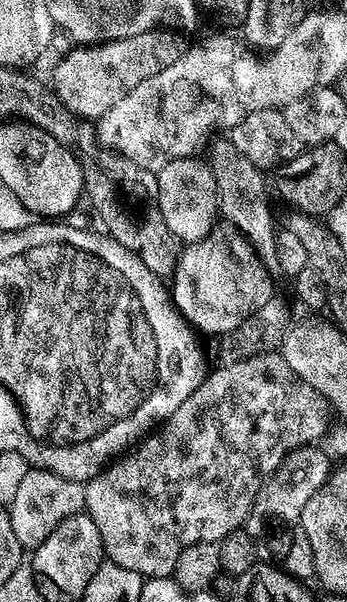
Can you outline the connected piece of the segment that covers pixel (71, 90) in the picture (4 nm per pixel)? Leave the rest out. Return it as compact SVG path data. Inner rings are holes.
M152 33L106 44L77 46L53 64L51 91L58 103L78 121L97 122L115 106L115 102L119 102L119 98L135 90L139 82L147 82L147 78L159 74L159 70L167 70L178 55L178 49L173 49L167 41L160 40L157 34Z

